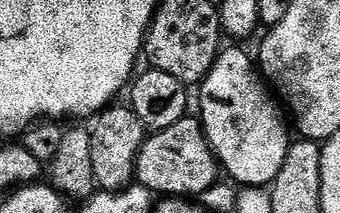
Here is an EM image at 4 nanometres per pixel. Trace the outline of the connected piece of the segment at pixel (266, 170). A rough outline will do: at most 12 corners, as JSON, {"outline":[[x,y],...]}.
{"outline":[[222,49],[201,127],[241,188],[272,187],[291,135],[254,59]]}

